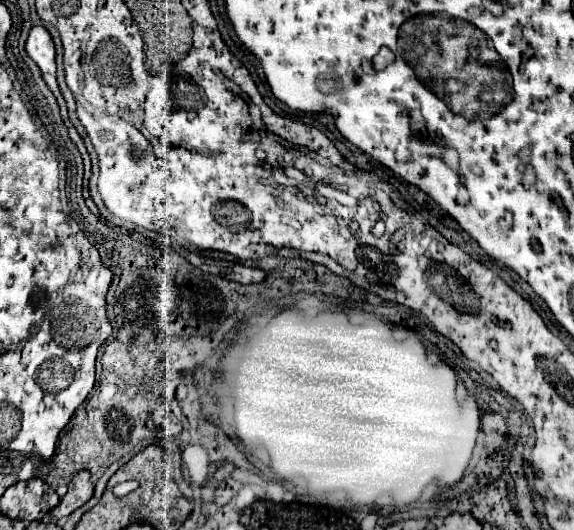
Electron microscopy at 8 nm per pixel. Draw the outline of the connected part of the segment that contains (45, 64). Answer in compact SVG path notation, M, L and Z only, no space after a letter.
M34 26L30 30L30 36L26 40L26 54L38 64L40 72L42 72L42 78L44 82L48 84L48 88L52 90L58 106L60 106L60 114L64 116L66 114L66 102L58 90L58 84L56 84L56 62L54 62L54 44L52 44L52 38L50 34L46 32L44 26Z

